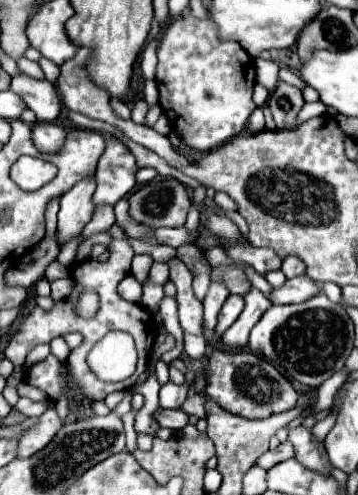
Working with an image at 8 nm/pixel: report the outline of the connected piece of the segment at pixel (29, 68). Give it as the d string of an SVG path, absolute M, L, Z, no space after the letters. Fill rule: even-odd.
M26 57L18 59L18 67L20 67L22 73L26 73L26 75L30 75L30 77L34 77L34 79L44 79L44 73L42 73L40 65L34 63L34 61L28 61Z

